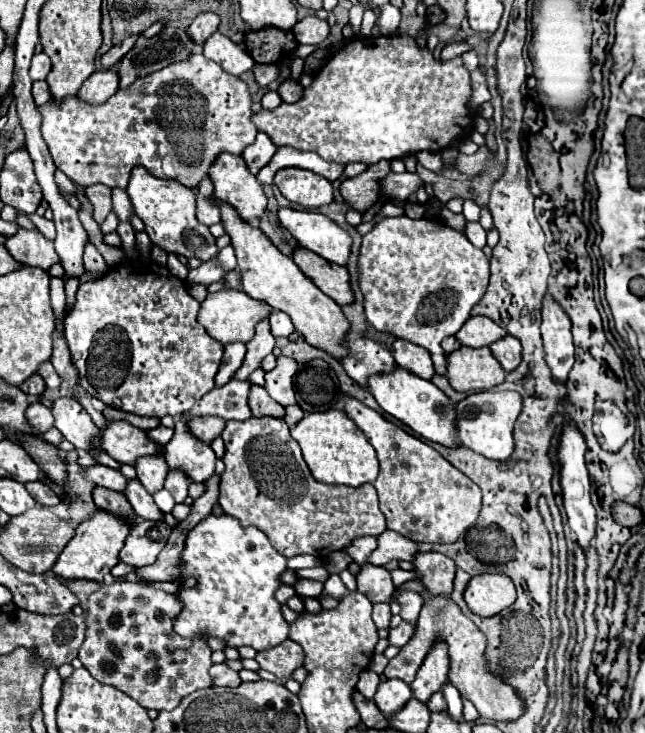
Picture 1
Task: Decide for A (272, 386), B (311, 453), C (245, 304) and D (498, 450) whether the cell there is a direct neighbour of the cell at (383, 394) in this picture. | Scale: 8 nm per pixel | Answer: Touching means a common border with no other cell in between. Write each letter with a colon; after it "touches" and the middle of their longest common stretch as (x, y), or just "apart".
A: apart
B: apart
C: apart
D: touches (454, 425)

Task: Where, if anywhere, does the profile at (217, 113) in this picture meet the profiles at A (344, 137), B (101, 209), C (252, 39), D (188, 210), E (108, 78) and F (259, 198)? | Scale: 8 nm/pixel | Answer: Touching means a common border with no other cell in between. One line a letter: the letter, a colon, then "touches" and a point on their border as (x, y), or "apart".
A: touches (252, 122)
B: touches (101, 184)
C: apart
D: touches (156, 177)
E: touches (96, 104)
F: touches (218, 154)

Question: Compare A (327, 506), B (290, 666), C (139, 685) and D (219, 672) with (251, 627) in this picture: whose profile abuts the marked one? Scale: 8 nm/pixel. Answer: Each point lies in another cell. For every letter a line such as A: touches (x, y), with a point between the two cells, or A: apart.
A: touches (258, 529)
B: touches (274, 646)
C: touches (174, 617)
D: apart

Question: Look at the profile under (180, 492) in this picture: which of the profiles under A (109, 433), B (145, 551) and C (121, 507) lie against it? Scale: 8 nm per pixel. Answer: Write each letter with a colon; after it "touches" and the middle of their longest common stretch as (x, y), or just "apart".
A: apart
B: apart
C: apart

